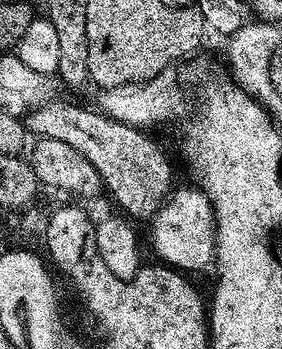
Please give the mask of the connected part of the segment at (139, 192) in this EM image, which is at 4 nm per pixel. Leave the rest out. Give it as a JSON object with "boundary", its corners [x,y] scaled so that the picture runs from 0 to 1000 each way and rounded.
{"boundary":[[[167,289],[89,332],[85,352],[103,384],[255,415],[255,427],[270,427],[270,438],[284,438],[340,484],[340,496],[362,510],[365,539],[383,559],[390,547],[394,564],[418,579],[415,602],[436,619],[465,630],[543,628],[610,544],[603,456],[574,436],[571,415],[553,401],[528,398],[514,372],[387,341],[344,315],[301,318],[291,307],[206,292]]]}

